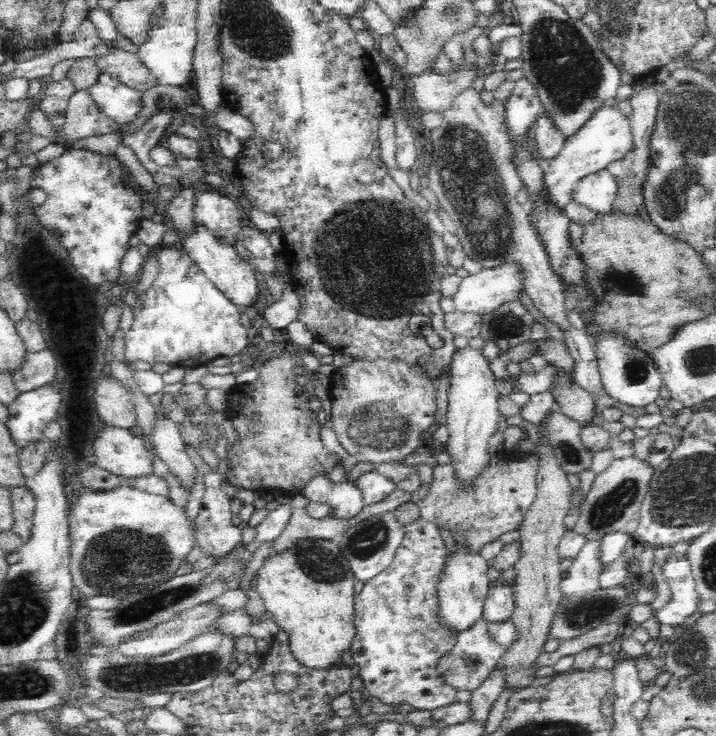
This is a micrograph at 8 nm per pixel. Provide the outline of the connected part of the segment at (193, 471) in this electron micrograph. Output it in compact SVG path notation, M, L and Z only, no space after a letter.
M156 407L159 420L151 444L156 445L158 455L168 465L169 472L177 478L183 490L190 494L198 480L198 468L186 453L186 444L180 428L170 418L165 418L160 407Z

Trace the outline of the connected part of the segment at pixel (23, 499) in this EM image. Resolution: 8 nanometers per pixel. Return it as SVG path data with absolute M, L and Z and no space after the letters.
M11 486L9 491L13 514L11 531L18 535L22 541L26 541L33 523L35 496L28 486Z

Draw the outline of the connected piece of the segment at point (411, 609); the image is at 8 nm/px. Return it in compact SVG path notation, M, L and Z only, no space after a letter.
M422 517L419 519L413 520L412 522L407 522L403 524L405 535L398 546L397 549L394 550L394 558L391 563L388 565L388 568L379 572L372 580L369 580L365 583L361 592L358 593L354 597L354 617L353 617L353 628L356 629L356 636L353 637L350 652L354 658L356 664L358 664L360 668L360 678L363 681L363 685L366 690L372 696L376 696L382 700L382 703L399 706L402 703L410 704L414 707L414 709L431 711L436 708L448 706L448 704L452 704L456 702L457 693L452 689L452 687L448 687L448 683L444 682L442 678L440 678L440 674L438 673L438 660L446 652L452 650L452 648L456 645L456 633L450 633L445 631L444 628L440 627L440 623L437 620L437 596L436 596L436 583L438 582L440 573L444 568L444 563L446 560L446 544L440 535L439 526L436 523L433 523L429 520L424 520Z

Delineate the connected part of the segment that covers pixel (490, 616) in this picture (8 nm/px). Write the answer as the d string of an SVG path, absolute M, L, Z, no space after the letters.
M499 579L492 581L483 607L486 623L504 623L511 620L515 610L513 587Z

